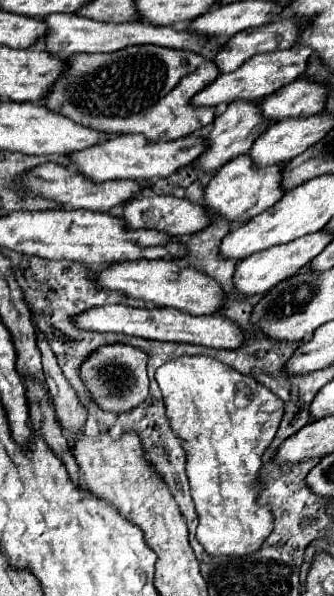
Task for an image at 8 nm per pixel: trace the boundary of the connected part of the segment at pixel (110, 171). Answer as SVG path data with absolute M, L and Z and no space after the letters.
M117 135L103 143L91 145L87 149L69 153L67 159L71 159L71 165L77 167L77 171L83 171L87 179L111 181L111 179L147 179L155 181L161 177L169 177L177 169L191 165L203 151L205 151L203 137L181 137L175 141L163 141L163 143L151 143L143 135Z

